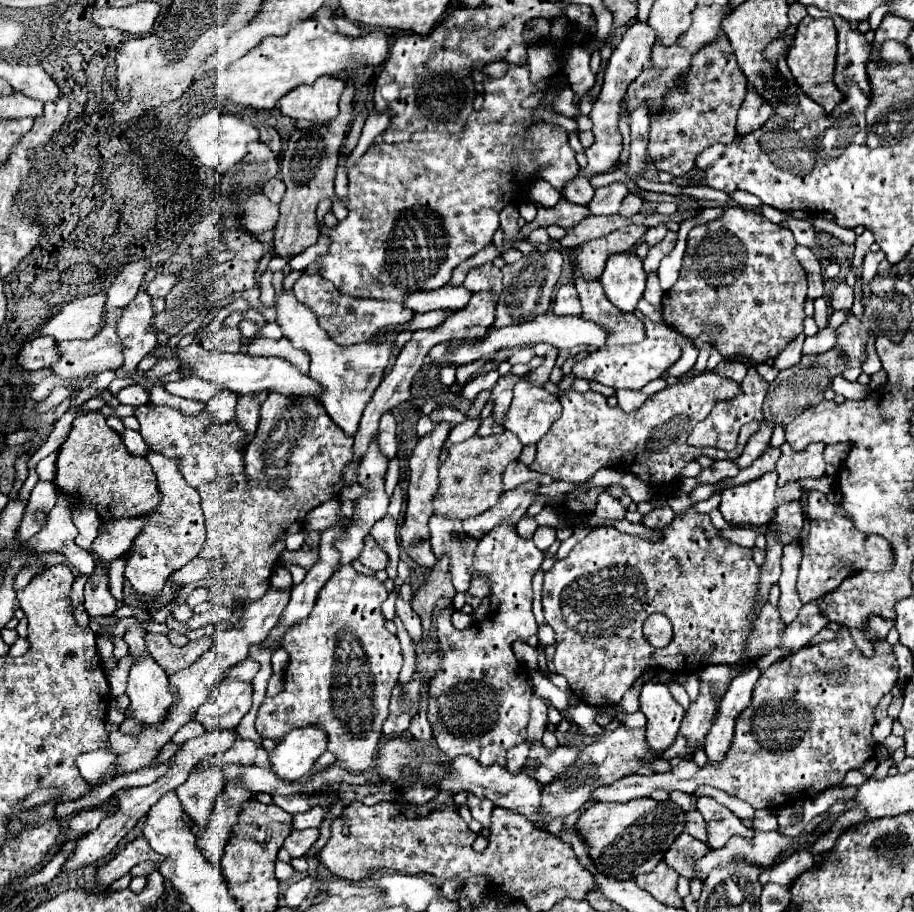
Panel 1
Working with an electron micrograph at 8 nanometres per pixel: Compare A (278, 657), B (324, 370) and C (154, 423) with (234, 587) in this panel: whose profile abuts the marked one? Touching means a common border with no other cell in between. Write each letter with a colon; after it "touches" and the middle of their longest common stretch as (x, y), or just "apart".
A: apart
B: touches (332, 419)
C: touches (229, 477)

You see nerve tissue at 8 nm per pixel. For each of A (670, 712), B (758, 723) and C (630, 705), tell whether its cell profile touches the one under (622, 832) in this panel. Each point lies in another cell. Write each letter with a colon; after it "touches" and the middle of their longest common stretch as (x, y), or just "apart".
A: apart
B: touches (624, 802)
C: apart

